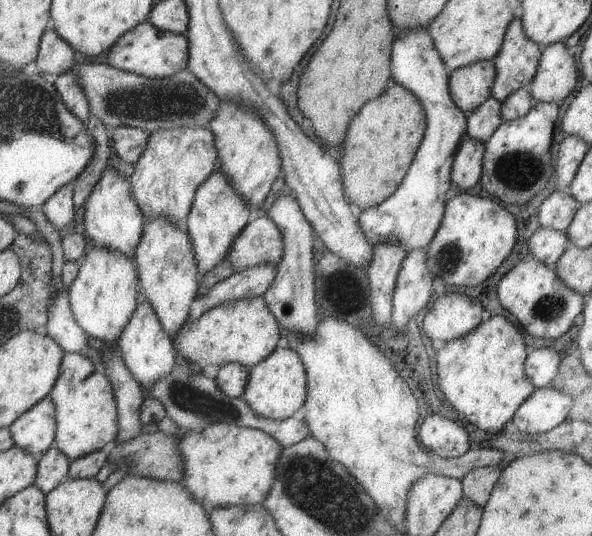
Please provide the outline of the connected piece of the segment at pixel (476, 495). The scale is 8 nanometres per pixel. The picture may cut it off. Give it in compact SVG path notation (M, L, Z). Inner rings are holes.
M487 466L478 467L467 472L460 479L463 498L471 500L471 504L483 508L491 495L495 482L499 479L501 467Z

